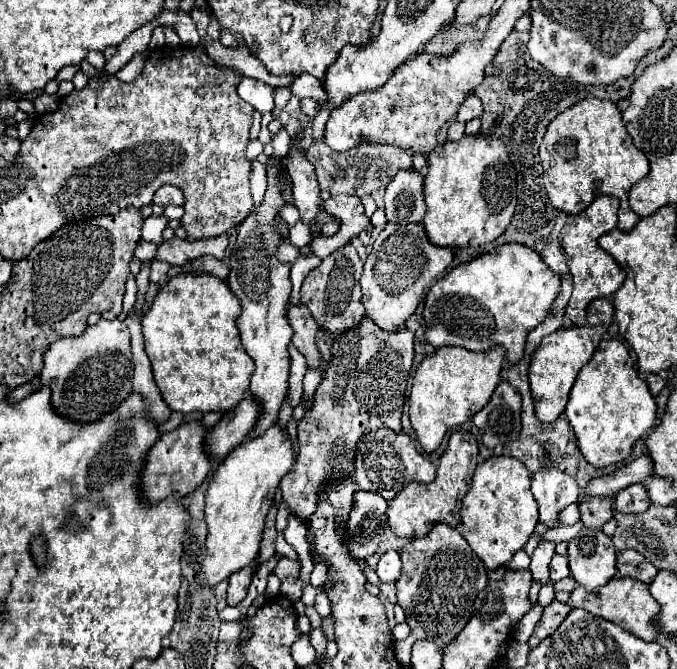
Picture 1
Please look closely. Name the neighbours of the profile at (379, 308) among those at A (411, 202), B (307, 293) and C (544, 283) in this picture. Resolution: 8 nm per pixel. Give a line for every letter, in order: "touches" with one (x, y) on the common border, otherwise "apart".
A: touches (404, 223)
B: touches (360, 289)
C: touches (436, 280)

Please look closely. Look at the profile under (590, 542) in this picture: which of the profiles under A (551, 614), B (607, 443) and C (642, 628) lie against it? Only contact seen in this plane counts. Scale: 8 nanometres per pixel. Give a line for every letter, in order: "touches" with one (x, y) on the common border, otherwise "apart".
A: apart
B: apart
C: touches (596, 587)

